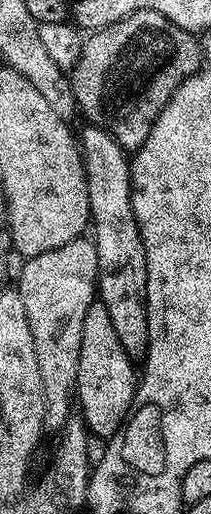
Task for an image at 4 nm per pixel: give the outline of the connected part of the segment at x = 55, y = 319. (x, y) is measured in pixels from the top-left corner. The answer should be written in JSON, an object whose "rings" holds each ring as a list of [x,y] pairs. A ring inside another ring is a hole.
{"rings":[[[79,239],[56,247],[56,251],[44,251],[44,255],[27,257],[21,262],[22,270],[17,270],[16,292],[24,303],[24,315],[28,315],[28,327],[32,331],[32,343],[36,347],[36,363],[40,367],[40,383],[44,387],[43,430],[47,434],[58,433],[70,417],[70,401],[75,400],[80,367],[80,334],[84,331],[84,314],[96,299],[98,288],[98,260],[93,240]]]}

